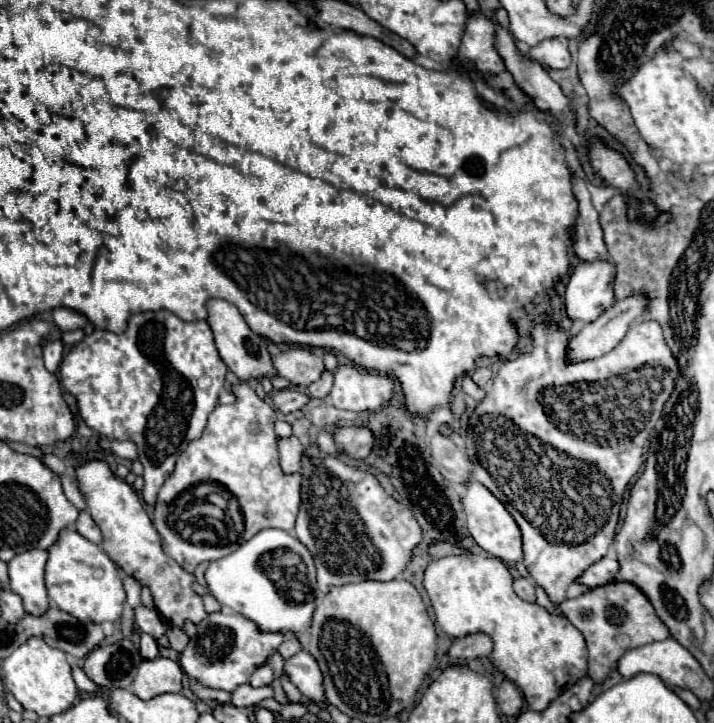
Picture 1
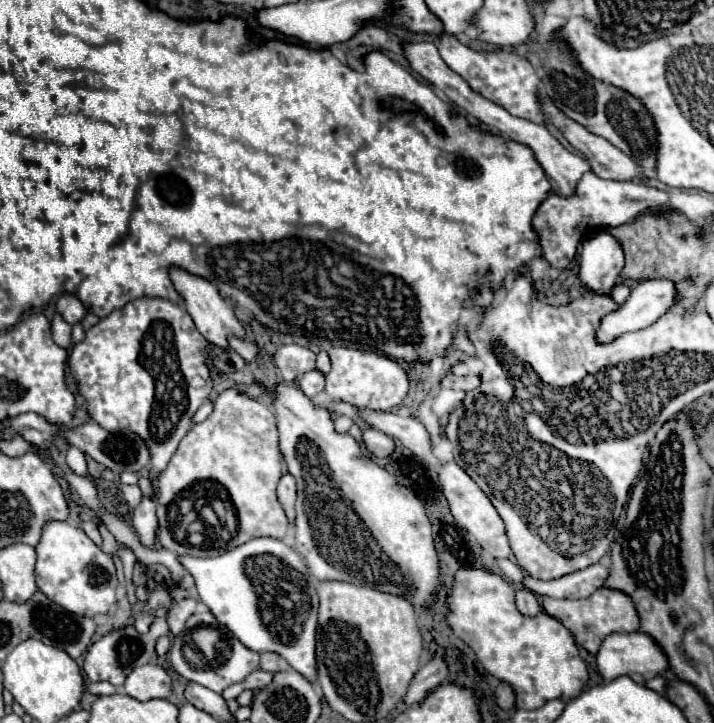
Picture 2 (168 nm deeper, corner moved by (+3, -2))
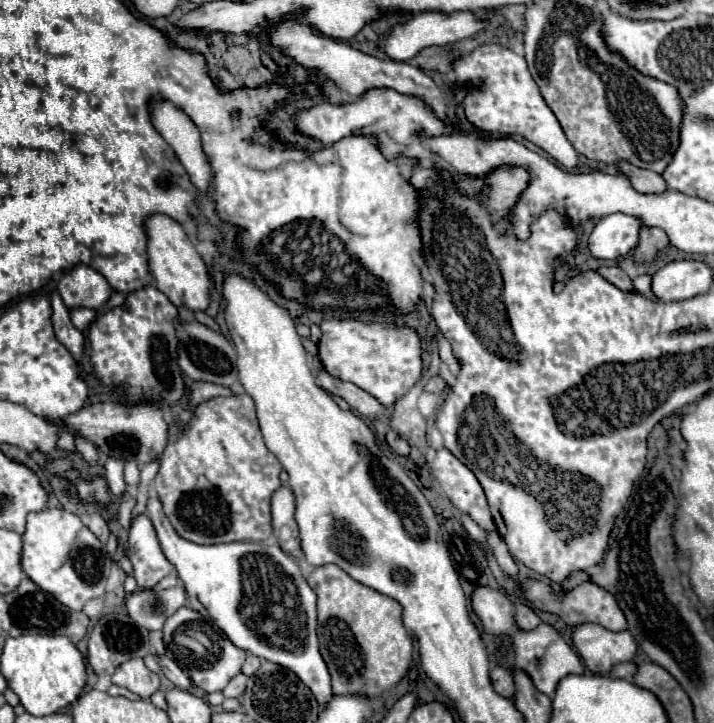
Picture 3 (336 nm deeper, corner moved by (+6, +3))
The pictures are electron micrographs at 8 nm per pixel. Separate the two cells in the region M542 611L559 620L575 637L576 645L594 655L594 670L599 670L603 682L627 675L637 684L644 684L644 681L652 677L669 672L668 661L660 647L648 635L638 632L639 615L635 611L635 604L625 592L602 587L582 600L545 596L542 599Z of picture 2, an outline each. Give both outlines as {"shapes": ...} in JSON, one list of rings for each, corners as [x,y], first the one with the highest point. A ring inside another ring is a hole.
{"shapes":[[[[605,587],[595,590],[591,596],[582,600],[556,599],[545,596],[542,599],[542,611],[559,620],[575,637],[576,645],[582,646],[591,655],[597,655],[603,640],[609,634],[637,632],[640,623],[631,598],[625,592]]],[[[638,631],[629,634],[609,634],[609,636],[603,640],[593,660],[596,663],[594,670],[599,670],[599,674],[603,676],[603,678],[601,678],[603,682],[613,681],[621,676],[627,675],[631,680],[637,682],[637,684],[644,684],[644,681],[652,677],[669,672],[668,661],[664,657],[660,647],[658,647],[648,635],[643,635],[643,633]]]]}

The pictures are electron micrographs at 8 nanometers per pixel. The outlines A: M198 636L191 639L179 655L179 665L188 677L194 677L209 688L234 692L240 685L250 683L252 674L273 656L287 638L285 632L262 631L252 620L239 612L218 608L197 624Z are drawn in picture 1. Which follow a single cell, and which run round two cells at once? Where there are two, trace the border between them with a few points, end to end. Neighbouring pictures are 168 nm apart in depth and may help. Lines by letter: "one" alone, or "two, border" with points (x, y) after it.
A: one

